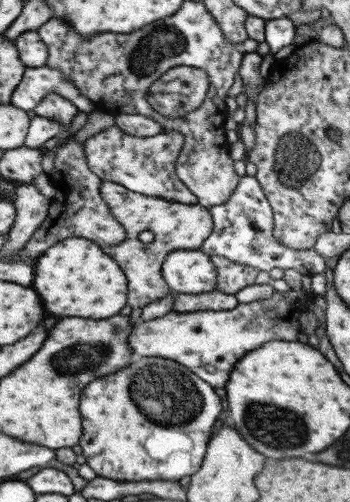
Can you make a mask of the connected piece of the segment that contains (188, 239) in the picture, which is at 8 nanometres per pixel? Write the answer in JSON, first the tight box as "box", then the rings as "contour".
{"box":[100,181,213,307],"contour":[[[103,181],[100,185],[101,197],[109,206],[115,220],[123,225],[126,238],[117,245],[103,247],[129,279],[129,297],[131,307],[145,307],[152,301],[172,293],[162,276],[162,263],[166,255],[177,250],[199,250],[202,243],[211,235],[213,221],[208,208],[202,205],[184,204],[173,200],[146,196],[129,191],[112,181]]]}

